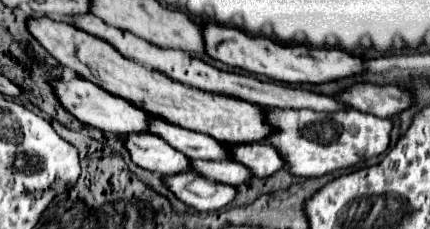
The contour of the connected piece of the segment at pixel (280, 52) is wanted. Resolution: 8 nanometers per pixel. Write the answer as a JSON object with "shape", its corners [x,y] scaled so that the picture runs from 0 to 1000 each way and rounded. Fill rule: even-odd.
{"shape":[[[507,100],[470,109],[470,162],[479,170],[479,231],[493,258],[660,362],[758,362],[758,354],[837,319],[847,275],[847,258],[819,249],[795,214],[726,214],[716,197],[651,197],[637,170],[586,162],[549,118],[521,118]]]}

